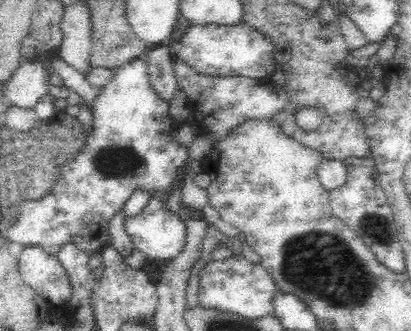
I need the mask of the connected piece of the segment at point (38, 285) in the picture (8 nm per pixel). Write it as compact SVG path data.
M29 246L22 251L18 268L25 283L47 301L48 307L69 305L72 296L69 276L55 255Z

